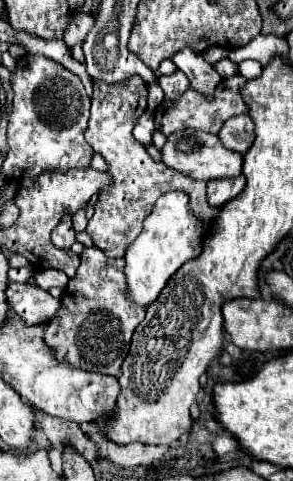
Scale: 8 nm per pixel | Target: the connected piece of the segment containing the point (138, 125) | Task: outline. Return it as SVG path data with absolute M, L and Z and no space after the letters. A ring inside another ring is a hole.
M147 110L143 112L141 120L135 122L133 126L133 136L141 142L141 144L151 144L151 134L155 130L155 124L153 124L153 114Z

